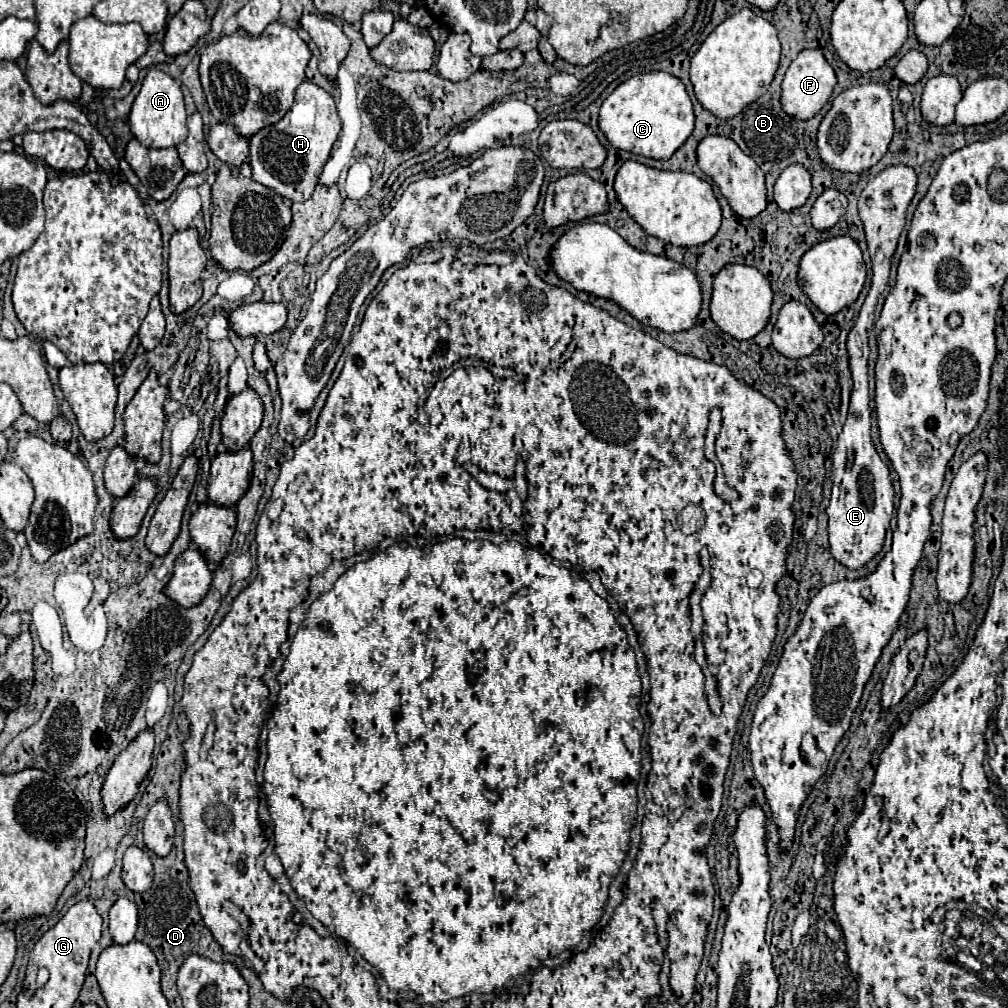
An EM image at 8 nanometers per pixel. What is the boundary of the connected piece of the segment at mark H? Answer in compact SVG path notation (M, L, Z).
M304 80L296 90L296 98L286 116L272 126L262 128L250 138L250 166L252 178L266 188L272 188L282 198L292 202L304 202L312 196L320 172L330 158L332 146L342 130L334 98L324 88Z

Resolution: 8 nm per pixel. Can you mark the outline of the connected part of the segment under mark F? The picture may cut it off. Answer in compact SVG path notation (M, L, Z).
M802 50L786 70L786 76L782 80L782 108L788 116L810 120L814 118L822 106L828 102L836 86L836 72L826 62L824 54L820 50Z

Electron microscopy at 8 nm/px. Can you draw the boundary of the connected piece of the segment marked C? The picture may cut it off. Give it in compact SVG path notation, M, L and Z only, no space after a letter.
M648 72L622 82L600 108L600 130L614 148L668 160L692 134L694 110L686 86L668 72Z

